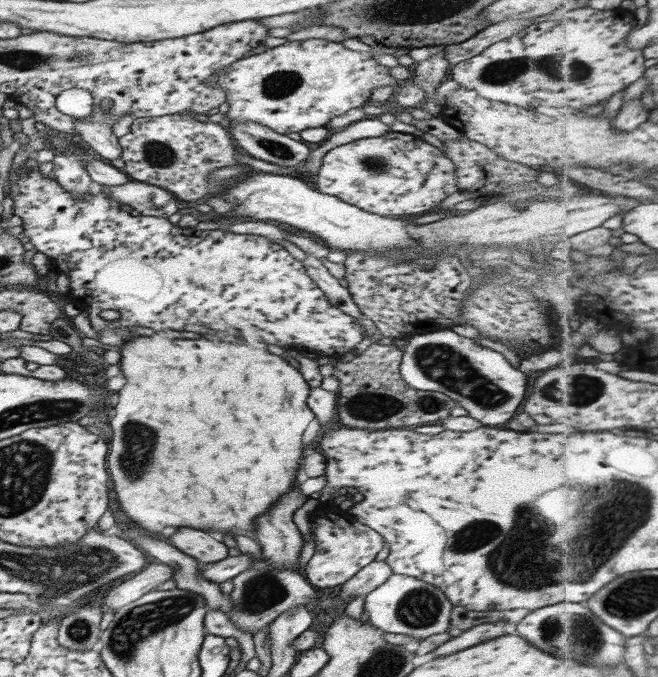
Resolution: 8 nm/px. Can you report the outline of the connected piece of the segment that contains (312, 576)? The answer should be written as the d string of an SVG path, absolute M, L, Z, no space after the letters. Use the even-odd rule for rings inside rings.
M312 516L311 518L311 521L314 520L317 525L313 531L315 548L312 557L309 558L304 567L304 577L312 587L317 586L323 589L343 584L359 569L372 562L377 552L381 550L384 540L372 528L366 527L355 519L351 520L351 518L347 518L347 522L345 522L345 526L347 526L347 542L345 544L325 544L325 542L329 542L331 530L329 530L329 526L319 526L321 518L327 518L327 516Z

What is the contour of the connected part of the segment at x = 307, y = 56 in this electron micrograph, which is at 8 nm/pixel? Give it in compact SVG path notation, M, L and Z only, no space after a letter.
M319 38L287 41L281 45L240 58L223 70L217 70L208 78L207 85L225 94L228 111L225 121L256 122L279 134L299 132L305 128L317 128L349 109L362 106L371 90L382 86L396 87L399 82L391 78L388 68L379 65L368 53L345 48L341 43L329 42Z

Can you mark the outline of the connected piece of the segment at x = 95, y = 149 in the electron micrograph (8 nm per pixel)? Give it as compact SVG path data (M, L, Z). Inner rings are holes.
M74 120L74 132L95 157L106 162L120 158L122 148L118 145L118 138L111 133L111 126L106 122Z

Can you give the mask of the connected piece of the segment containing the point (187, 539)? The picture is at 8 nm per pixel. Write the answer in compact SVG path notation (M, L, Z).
M179 528L168 541L183 554L192 556L199 564L211 564L227 557L227 548L201 530Z

